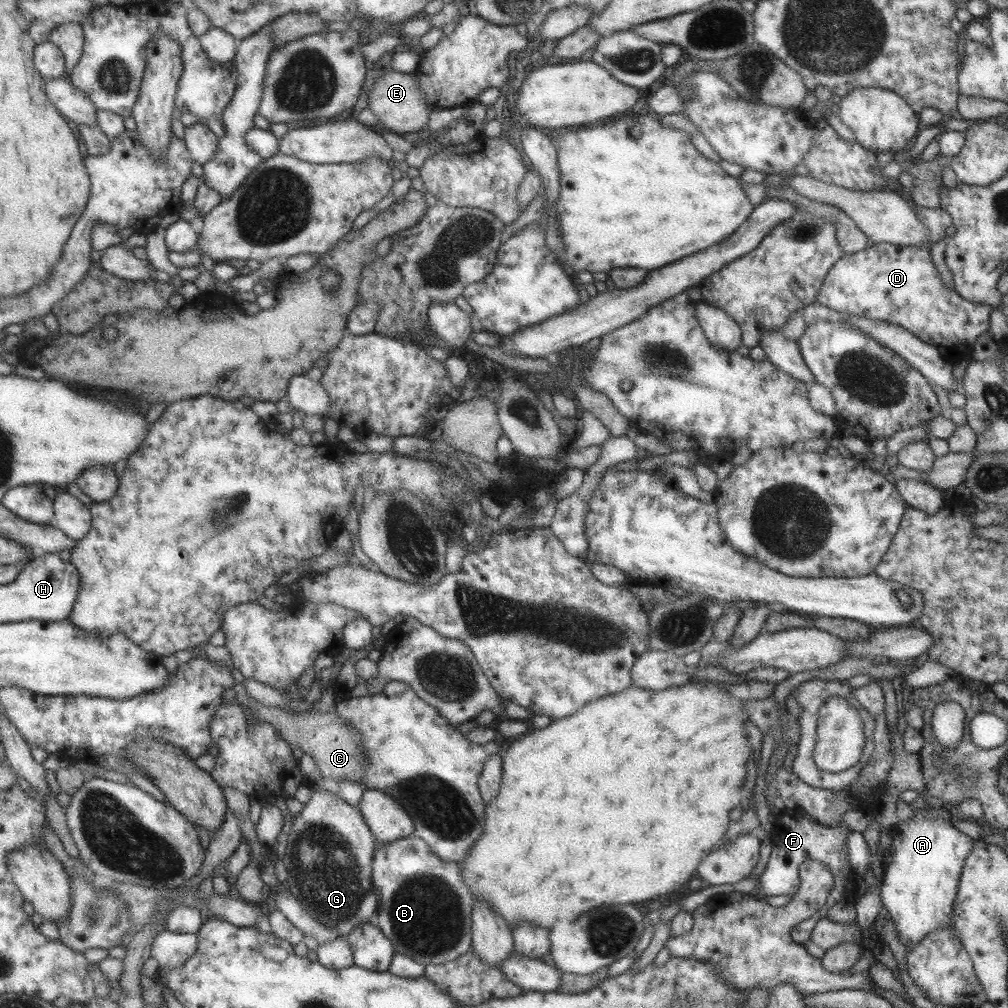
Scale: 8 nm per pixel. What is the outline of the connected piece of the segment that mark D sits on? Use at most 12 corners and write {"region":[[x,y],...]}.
{"region":[[915,211],[928,245],[842,256],[817,302],[966,352],[993,310],[948,288],[932,246],[953,216]]}

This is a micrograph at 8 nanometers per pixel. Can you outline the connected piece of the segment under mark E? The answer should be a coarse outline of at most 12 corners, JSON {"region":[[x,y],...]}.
{"region":[[417,72],[379,73],[367,106],[385,130],[428,128]]}

